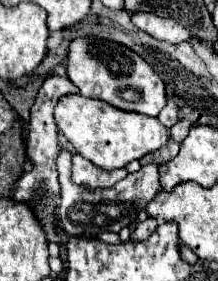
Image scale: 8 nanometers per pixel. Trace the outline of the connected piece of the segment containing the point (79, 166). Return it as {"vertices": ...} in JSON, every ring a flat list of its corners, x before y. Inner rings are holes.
{"vertices":[[82,155,72,157,72,183,82,185,86,189,96,189,96,187,112,187,120,179,128,175,126,169,114,169,114,171,104,171,84,159]]}

